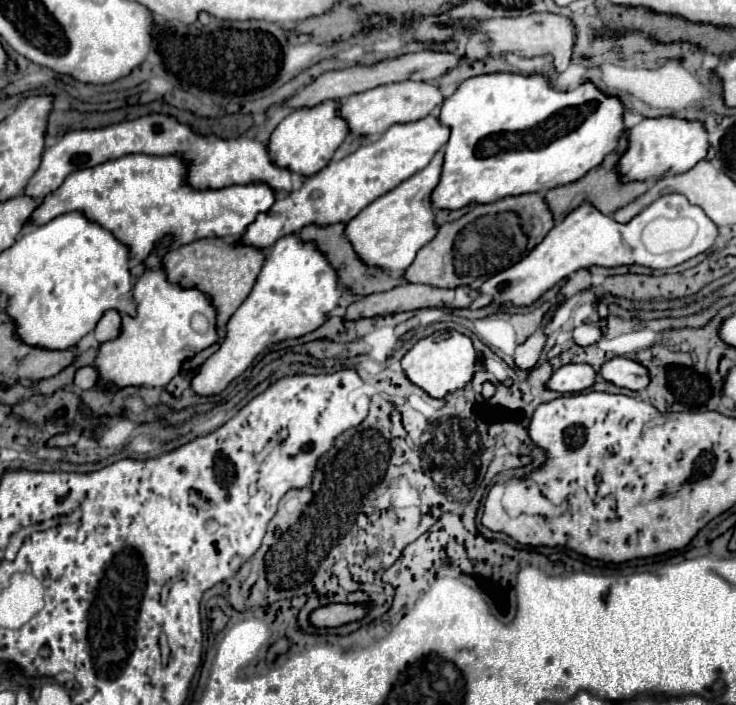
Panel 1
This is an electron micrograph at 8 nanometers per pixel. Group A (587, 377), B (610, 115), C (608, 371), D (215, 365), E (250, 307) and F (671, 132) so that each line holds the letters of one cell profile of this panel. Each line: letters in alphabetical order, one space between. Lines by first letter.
A
B
C
D E
F

